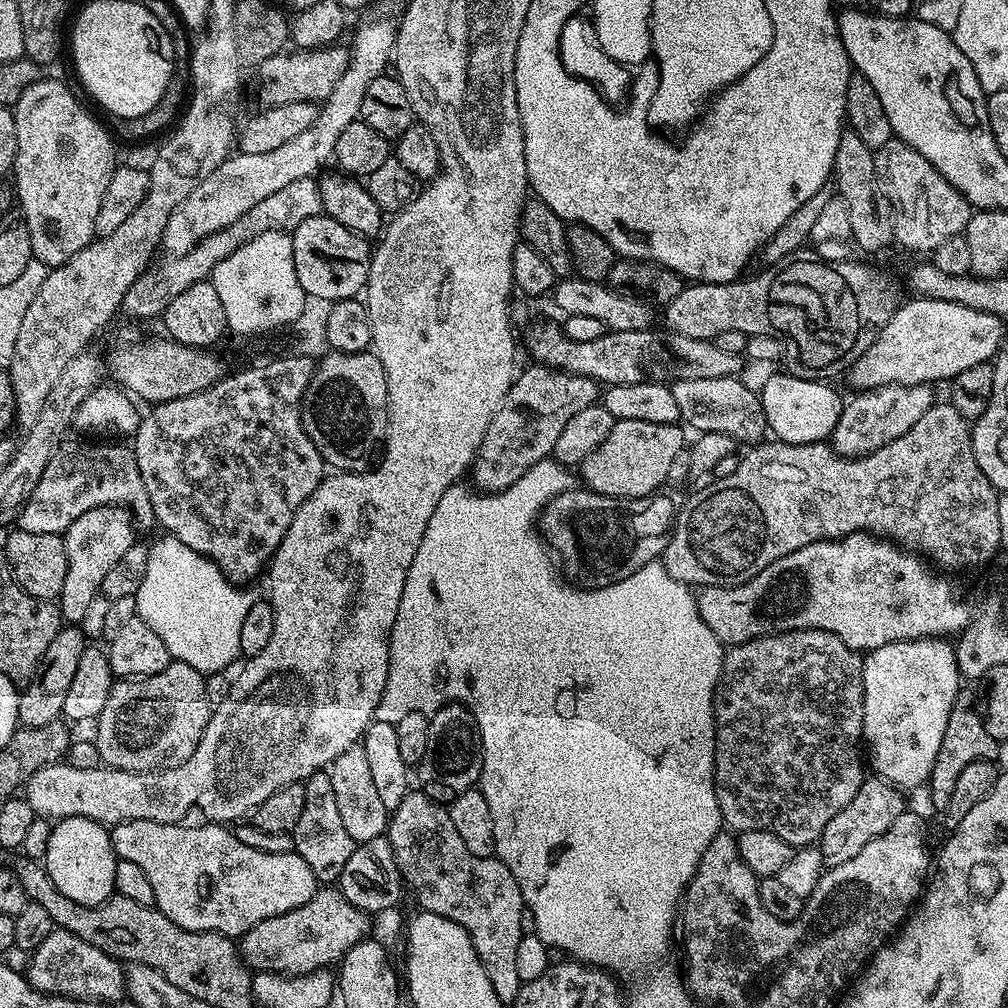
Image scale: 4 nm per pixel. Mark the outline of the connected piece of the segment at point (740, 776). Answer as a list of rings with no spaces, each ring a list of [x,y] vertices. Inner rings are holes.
[[[799,628],[789,632],[771,632],[769,636],[759,636],[750,642],[742,642],[729,647],[724,654],[724,670],[720,681],[716,683],[714,702],[710,711],[714,714],[716,741],[714,742],[714,770],[716,771],[716,797],[720,807],[720,819],[725,829],[733,833],[749,832],[750,830],[766,830],[770,834],[778,834],[787,844],[808,846],[819,841],[824,833],[826,822],[858,794],[866,779],[866,764],[860,761],[862,741],[864,738],[864,691],[862,690],[862,670],[864,656],[847,648],[834,634],[817,628]]]

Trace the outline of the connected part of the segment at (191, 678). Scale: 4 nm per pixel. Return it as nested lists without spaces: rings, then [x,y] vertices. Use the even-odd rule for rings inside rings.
[[[173,660],[172,663],[166,666],[166,670],[162,670],[153,676],[117,679],[110,690],[110,698],[106,698],[106,706],[102,706],[102,714],[97,716],[94,721],[94,727],[96,727],[94,743],[98,746],[101,761],[109,768],[117,768],[127,772],[159,772],[162,768],[173,768],[182,762],[186,762],[186,758],[190,758],[190,754],[194,754],[194,750],[198,746],[198,742],[208,725],[208,720],[214,711],[214,707],[207,700],[206,686],[204,685],[205,677],[205,673],[194,670],[194,666],[186,666],[186,662],[181,660]]]

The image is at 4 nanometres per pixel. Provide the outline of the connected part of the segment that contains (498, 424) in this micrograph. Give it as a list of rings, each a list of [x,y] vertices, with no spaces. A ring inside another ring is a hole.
[[[531,367],[524,373],[521,371],[513,379],[502,406],[494,414],[494,418],[482,438],[480,448],[476,451],[476,459],[472,461],[470,477],[472,476],[473,480],[471,483],[479,491],[501,492],[514,486],[514,482],[518,482],[518,478],[527,474],[534,465],[552,456],[554,446],[562,435],[562,429],[566,426],[566,422],[570,422],[570,418],[574,418],[574,414],[578,414],[578,410],[586,410],[586,406],[595,404],[601,399],[601,385],[590,378],[562,372],[559,368]]]

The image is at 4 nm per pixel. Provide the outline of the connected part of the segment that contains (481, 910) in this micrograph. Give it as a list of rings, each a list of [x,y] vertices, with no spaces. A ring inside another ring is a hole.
[[[410,790],[406,798],[402,798],[402,806],[398,806],[388,817],[386,835],[394,850],[394,858],[398,862],[403,883],[412,884],[412,892],[416,895],[419,907],[426,912],[442,914],[442,918],[450,918],[450,922],[458,922],[470,934],[474,948],[486,976],[490,978],[490,986],[494,986],[494,994],[506,1006],[511,1006],[518,998],[521,981],[517,971],[518,944],[522,934],[522,910],[525,908],[522,890],[510,874],[510,870],[495,855],[475,856],[466,850],[454,822],[450,822],[450,814],[445,805],[432,800],[426,793]]]

